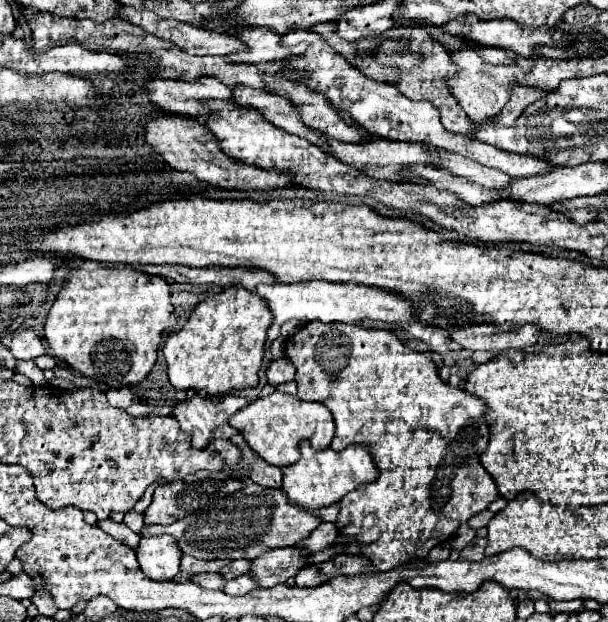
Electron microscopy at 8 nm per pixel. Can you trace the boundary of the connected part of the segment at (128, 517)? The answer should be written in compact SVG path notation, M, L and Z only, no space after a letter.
M127 512L125 514L125 518L123 518L123 522L133 530L133 532L139 532L141 528L143 528L143 514L137 514L137 512Z

